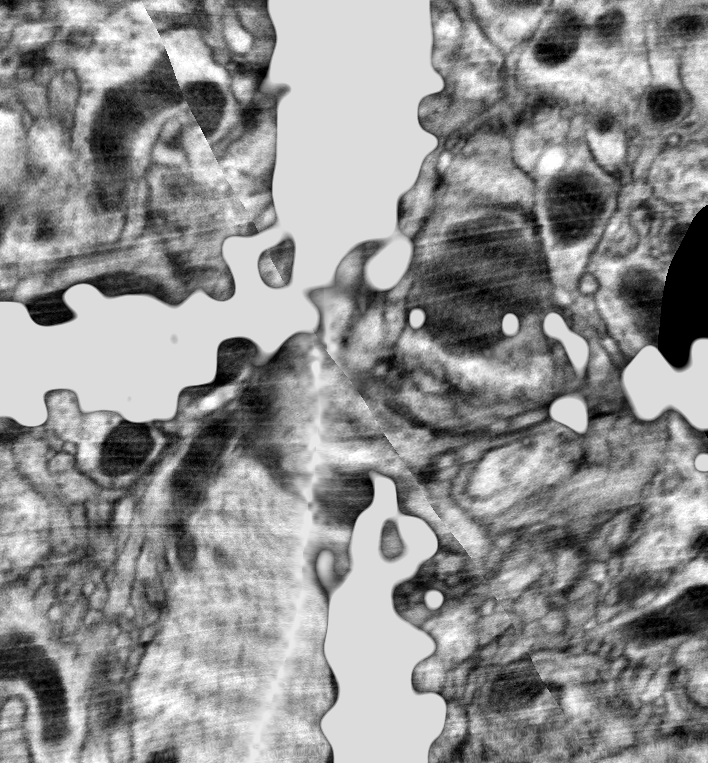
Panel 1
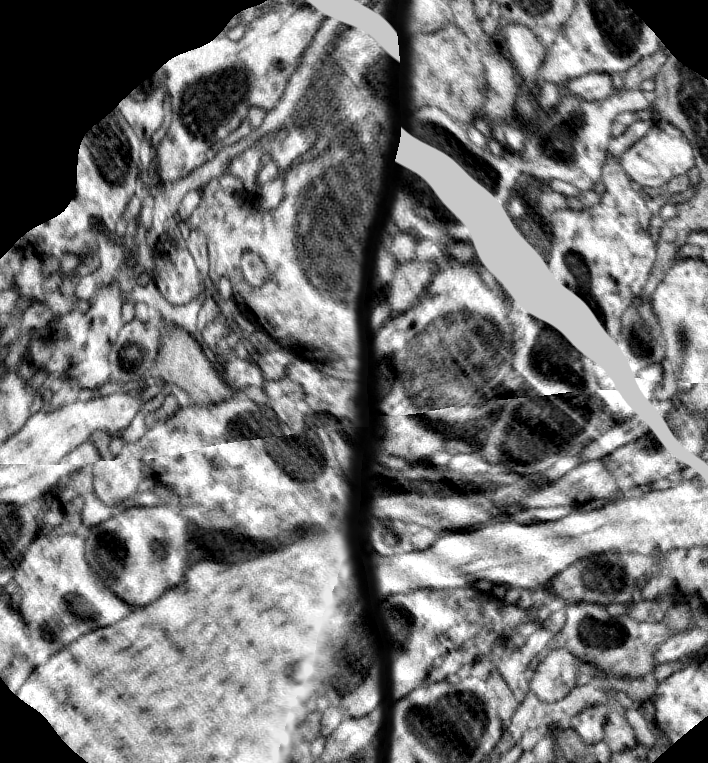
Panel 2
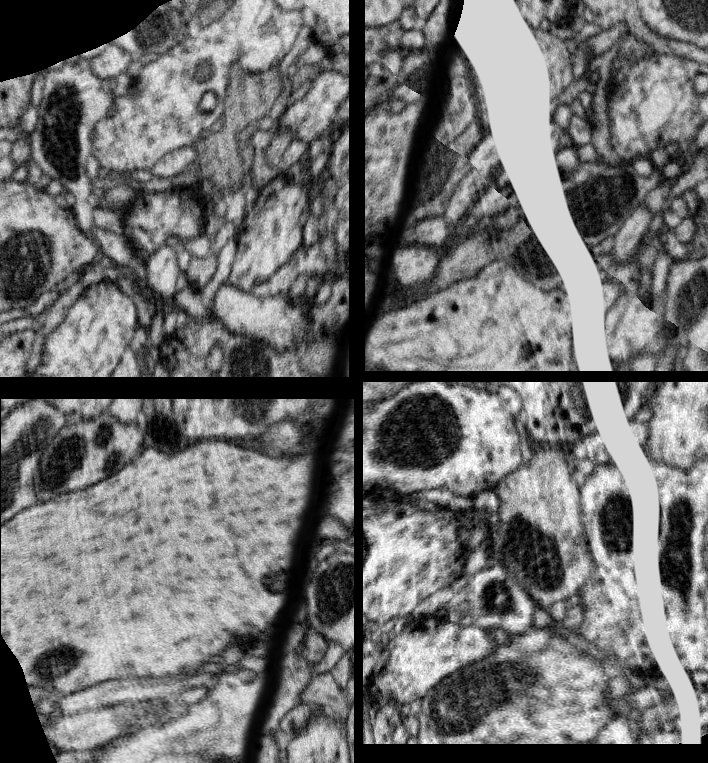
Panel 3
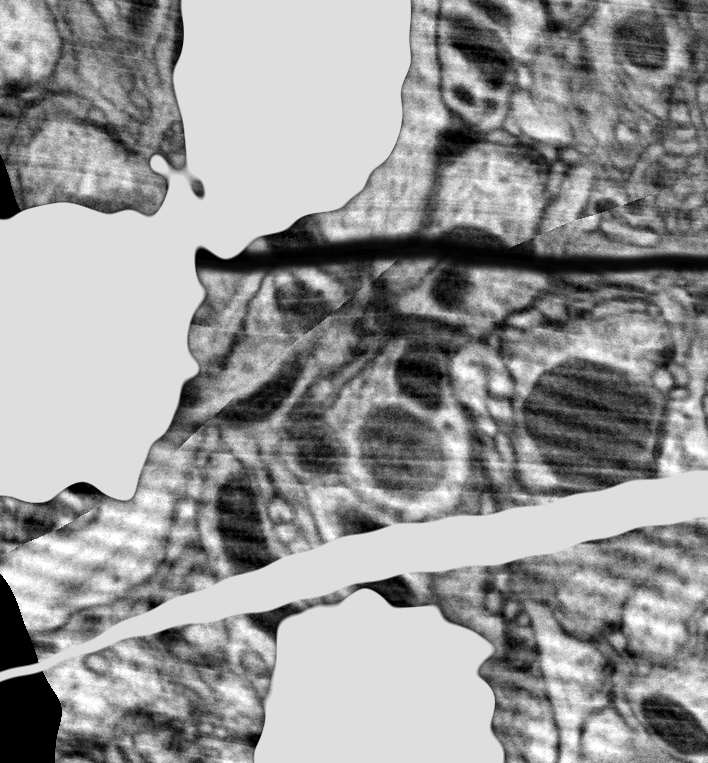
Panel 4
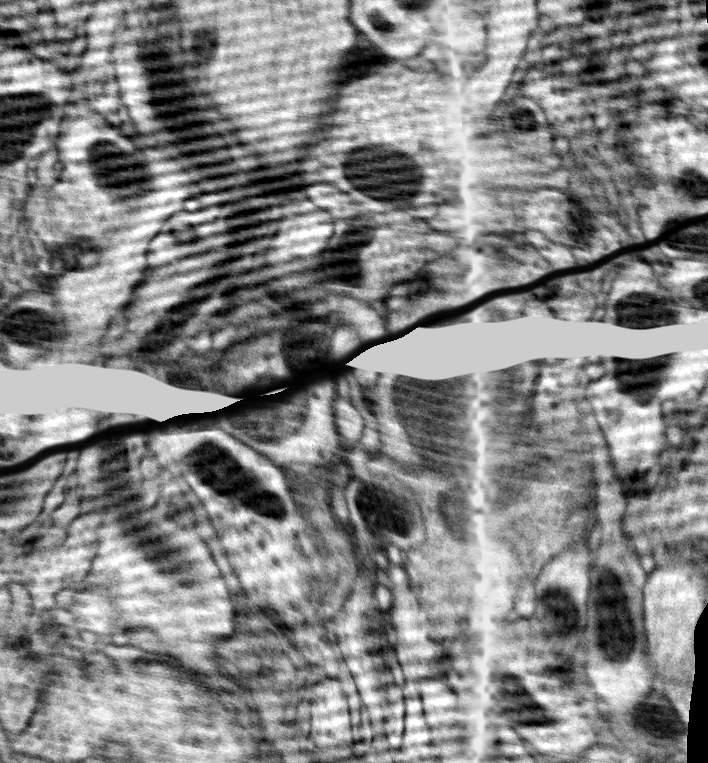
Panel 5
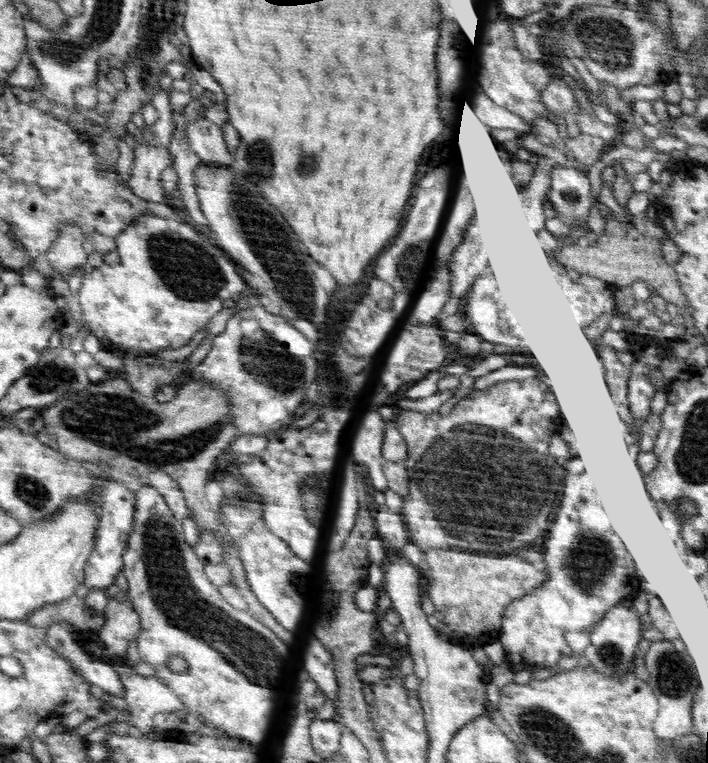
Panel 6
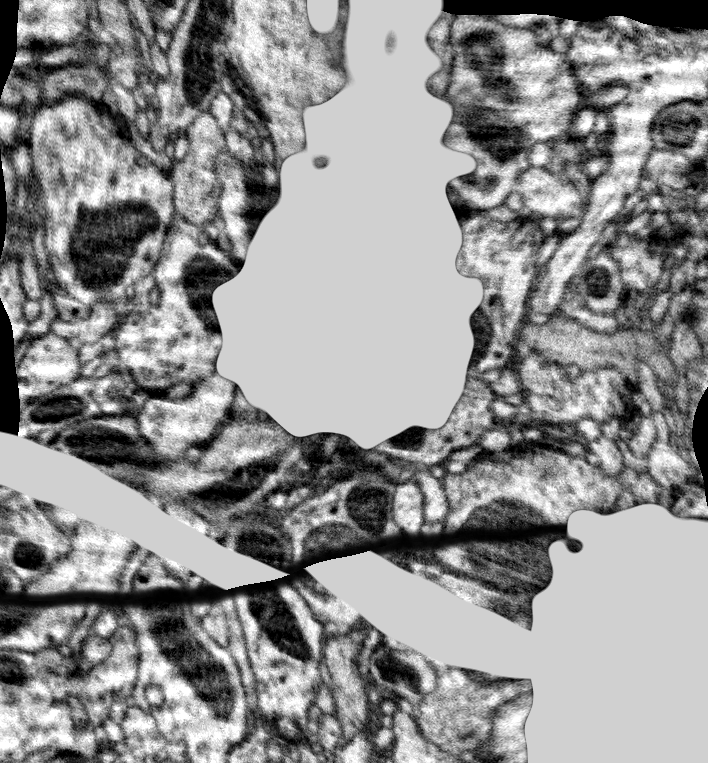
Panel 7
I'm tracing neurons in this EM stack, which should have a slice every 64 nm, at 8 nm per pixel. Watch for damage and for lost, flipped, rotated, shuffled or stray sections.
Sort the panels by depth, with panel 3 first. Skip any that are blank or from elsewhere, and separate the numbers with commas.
3, 1, 6, 4, 7, 5, 2

